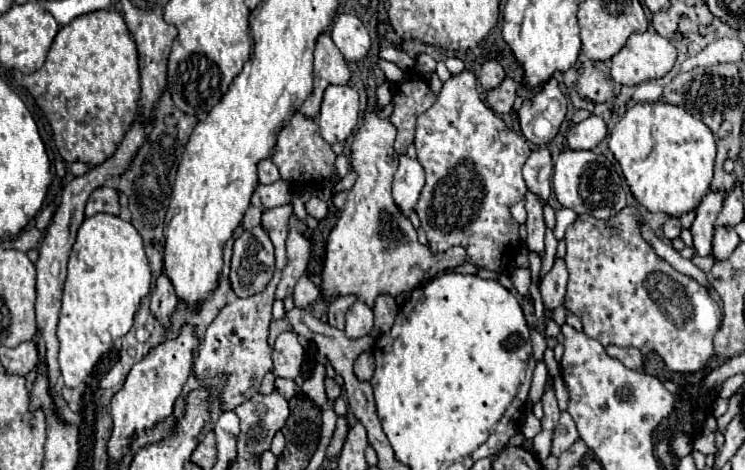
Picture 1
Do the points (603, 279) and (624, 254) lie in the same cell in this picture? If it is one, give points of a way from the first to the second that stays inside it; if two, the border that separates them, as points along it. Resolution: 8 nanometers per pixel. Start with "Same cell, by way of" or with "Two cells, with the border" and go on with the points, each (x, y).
Same cell, by way of (614, 268)

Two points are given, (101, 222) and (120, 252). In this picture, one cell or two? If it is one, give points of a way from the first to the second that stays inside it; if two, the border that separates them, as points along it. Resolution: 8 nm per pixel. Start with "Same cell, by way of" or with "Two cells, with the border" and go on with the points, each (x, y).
Same cell, by way of (111, 237)

